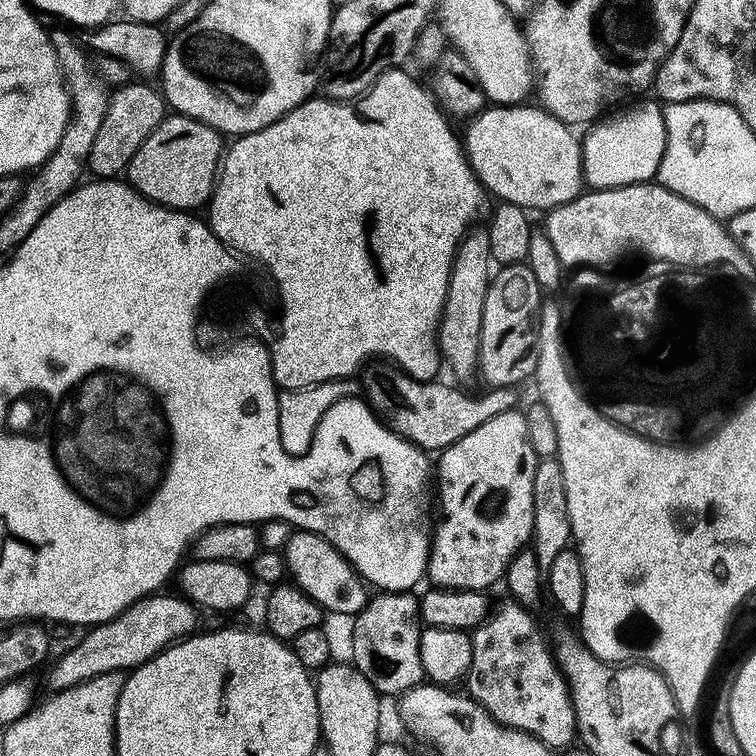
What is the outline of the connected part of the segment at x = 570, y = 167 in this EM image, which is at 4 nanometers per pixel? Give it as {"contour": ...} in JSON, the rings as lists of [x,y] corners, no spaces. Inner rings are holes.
{"contour":[[[531,103],[505,104],[503,106],[485,106],[467,121],[468,129],[462,132],[464,154],[472,173],[485,189],[488,188],[497,197],[497,201],[514,203],[525,210],[544,208],[551,210],[570,202],[580,195],[585,187],[584,167],[582,166],[582,140],[575,136],[569,125],[562,123],[554,114],[542,106],[531,108]]]}

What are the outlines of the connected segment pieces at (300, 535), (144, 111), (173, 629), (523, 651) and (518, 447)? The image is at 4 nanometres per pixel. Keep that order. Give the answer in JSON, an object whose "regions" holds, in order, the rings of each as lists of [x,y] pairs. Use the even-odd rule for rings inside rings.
{"regions":[[[[296,530],[282,551],[296,586],[307,592],[312,600],[318,601],[325,611],[356,615],[365,608],[370,599],[369,593],[366,594],[367,587],[345,556],[328,540],[313,532]]],[[[124,82],[117,92],[111,93],[106,110],[106,118],[102,118],[102,126],[98,126],[98,138],[94,138],[94,146],[90,146],[90,154],[86,165],[89,173],[96,178],[116,178],[127,169],[130,158],[150,138],[150,134],[164,121],[166,115],[166,97],[159,87],[151,88],[148,84],[132,84]]],[[[153,594],[134,602],[122,614],[105,624],[98,624],[87,629],[88,632],[73,648],[68,648],[56,661],[51,661],[52,669],[48,672],[48,684],[53,693],[78,686],[90,678],[98,678],[107,672],[133,670],[166,651],[172,644],[185,640],[197,631],[197,605],[184,599],[183,595],[164,596]]],[[[507,602],[501,608],[493,607],[483,624],[471,629],[472,661],[466,677],[467,695],[484,707],[495,720],[508,728],[519,732],[528,732],[536,736],[543,744],[553,750],[567,746],[578,736],[576,711],[572,705],[572,694],[568,690],[568,681],[556,666],[556,657],[550,647],[550,640],[544,637],[540,624],[531,616],[529,609],[517,602]]],[[[520,410],[503,412],[494,418],[490,418],[490,422],[482,422],[482,426],[478,426],[474,430],[470,430],[470,434],[466,434],[466,438],[458,438],[458,442],[454,442],[449,448],[443,449],[439,453],[438,459],[434,464],[434,480],[440,483],[440,521],[435,521],[434,527],[431,529],[432,548],[428,552],[428,570],[427,579],[438,588],[457,588],[458,590],[474,590],[475,592],[484,592],[495,582],[496,579],[503,577],[508,570],[508,564],[515,558],[517,552],[525,547],[524,544],[533,539],[534,529],[536,526],[536,515],[534,514],[534,482],[536,481],[536,462],[538,457],[534,454],[534,450],[530,446],[530,438],[526,438],[526,422],[524,421],[524,413]]]]}

